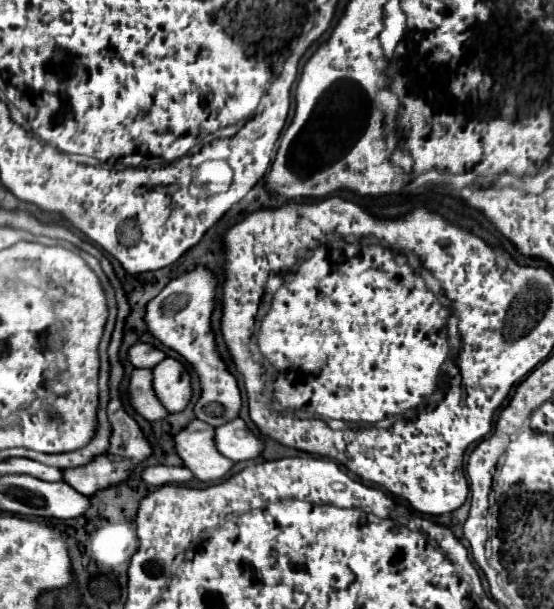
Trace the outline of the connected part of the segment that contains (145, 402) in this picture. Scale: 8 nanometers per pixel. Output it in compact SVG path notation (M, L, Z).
M134 369L130 379L130 401L134 409L146 417L148 421L166 419L170 413L160 403L154 387L152 387L152 371L150 369Z

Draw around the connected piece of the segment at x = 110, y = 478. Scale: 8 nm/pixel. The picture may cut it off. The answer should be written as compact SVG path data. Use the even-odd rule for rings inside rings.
M118 319L116 321L116 331L112 335L112 341L110 341L110 347L108 347L108 355L110 355L110 403L108 403L108 417L112 421L112 449L110 453L106 453L104 457L96 457L96 461L92 461L92 465L84 465L84 469L66 469L64 471L64 481L68 485L72 485L76 491L80 491L82 495L86 497L92 497L96 495L98 491L104 491L108 487L114 487L118 483L124 483L128 481L128 477L132 477L134 469L144 463L152 453L152 445L150 441L144 437L140 425L136 423L134 417L130 417L122 405L122 379L124 379L124 369L122 361L120 361L120 345L122 345L122 331L124 331L124 319Z

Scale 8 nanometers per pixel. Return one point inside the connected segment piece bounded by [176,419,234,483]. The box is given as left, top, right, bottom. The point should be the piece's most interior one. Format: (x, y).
(195, 444)

